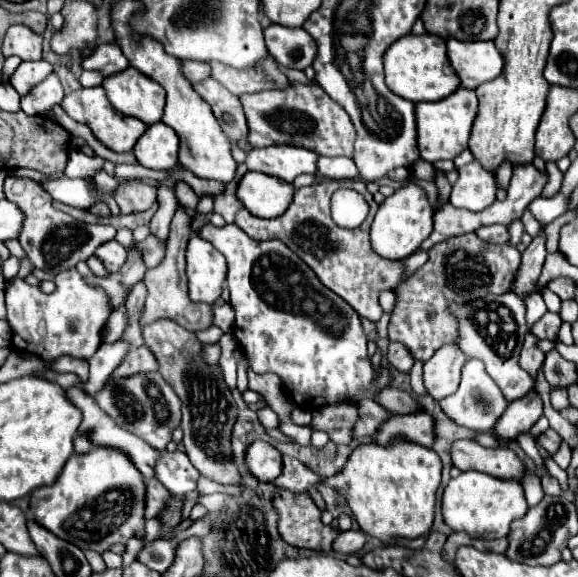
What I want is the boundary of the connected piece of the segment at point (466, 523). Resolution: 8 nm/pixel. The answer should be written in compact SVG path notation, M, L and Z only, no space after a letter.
M481 471L461 473L457 479L451 479L443 491L443 519L453 531L467 531L475 539L499 539L509 533L513 519L519 519L527 513L527 501L523 487L517 481L495 479Z

